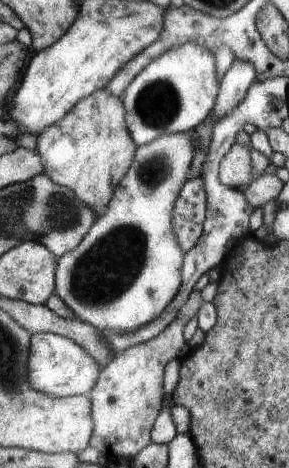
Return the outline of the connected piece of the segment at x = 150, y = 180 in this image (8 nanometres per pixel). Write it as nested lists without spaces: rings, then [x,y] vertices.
[[[197,132],[162,135],[136,151],[131,169],[119,183],[108,210],[97,218],[84,241],[59,258],[56,266],[56,294],[78,319],[103,331],[135,333],[156,320],[183,288],[185,252],[173,230],[173,212],[197,150]]]

